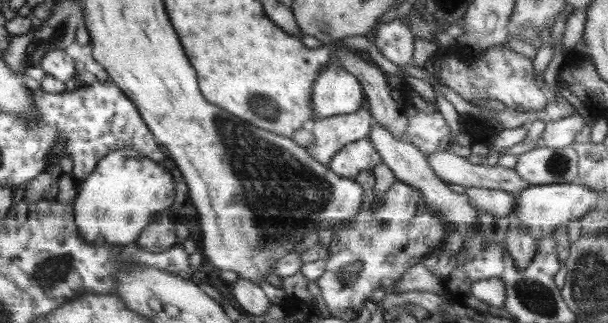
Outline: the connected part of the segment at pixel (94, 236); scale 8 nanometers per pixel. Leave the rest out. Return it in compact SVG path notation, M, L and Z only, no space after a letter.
M116 149L98 162L91 175L80 182L79 193L73 203L74 222L82 239L95 246L132 244L140 237L142 229L153 221L156 213L159 214L172 205L177 193L172 175L163 163L154 162L136 149Z

